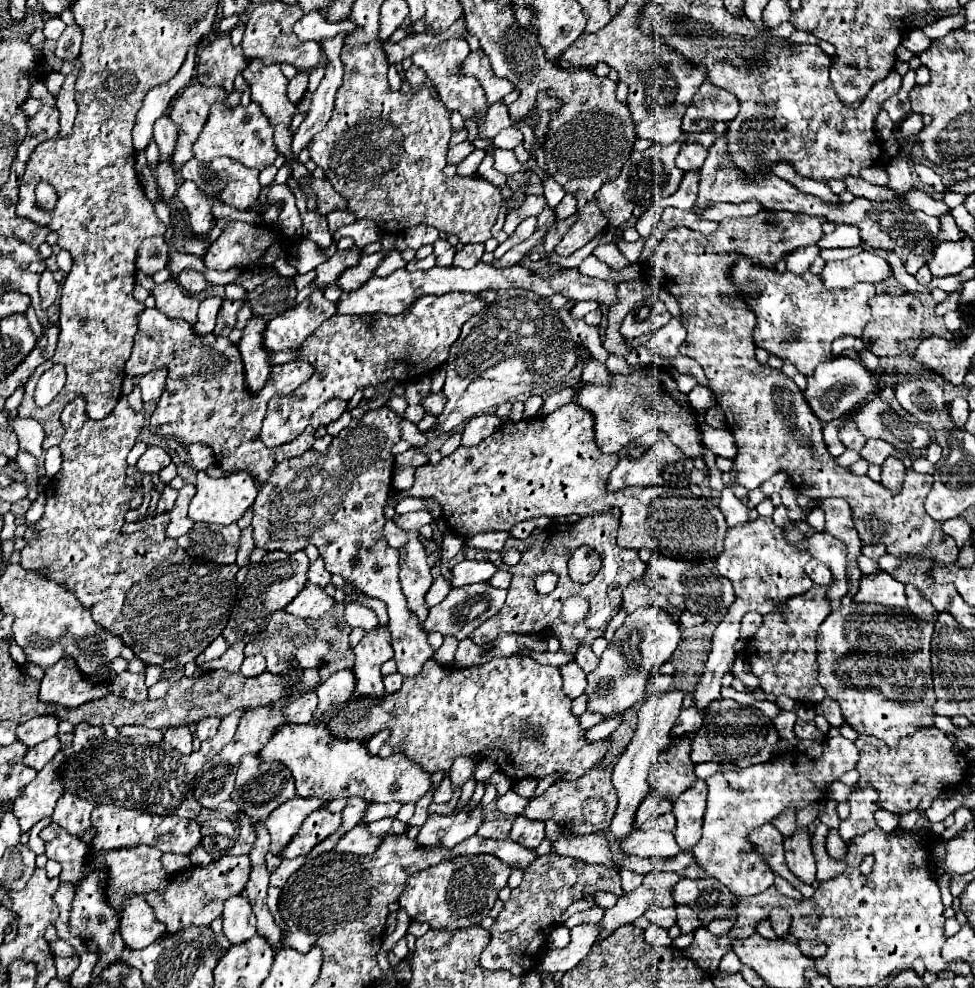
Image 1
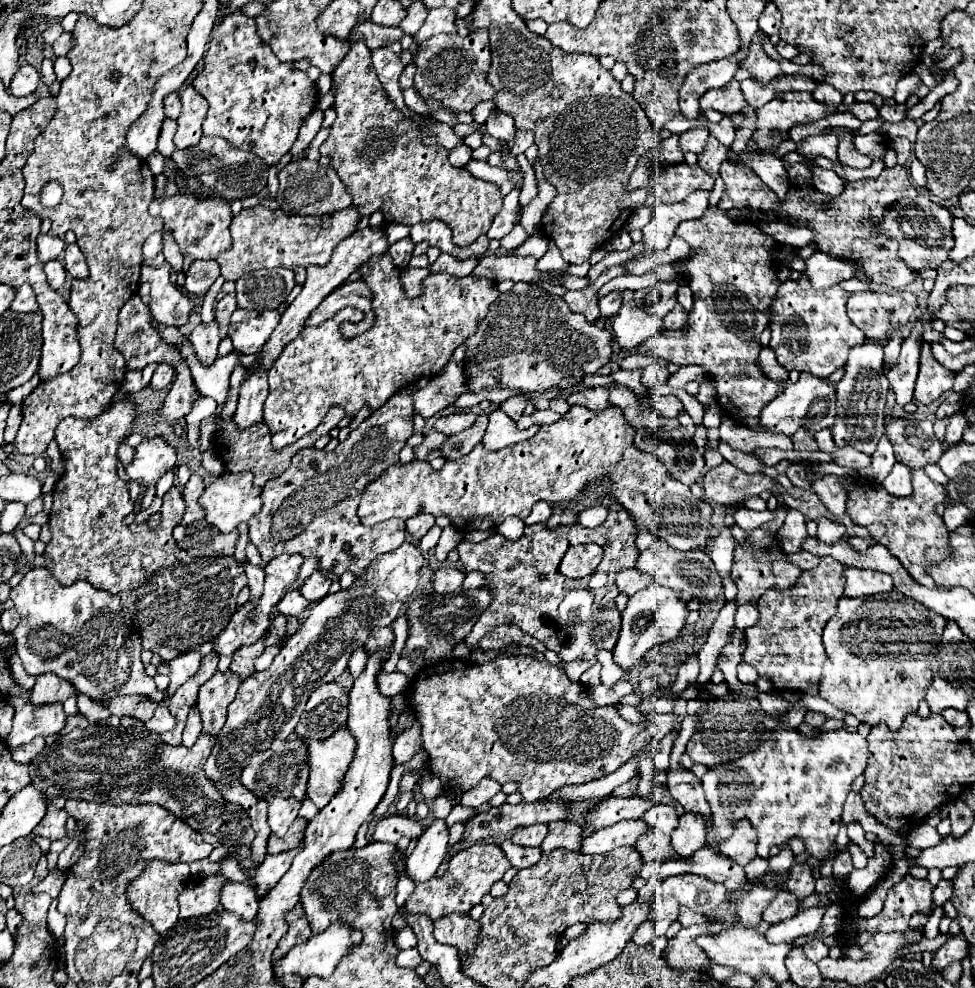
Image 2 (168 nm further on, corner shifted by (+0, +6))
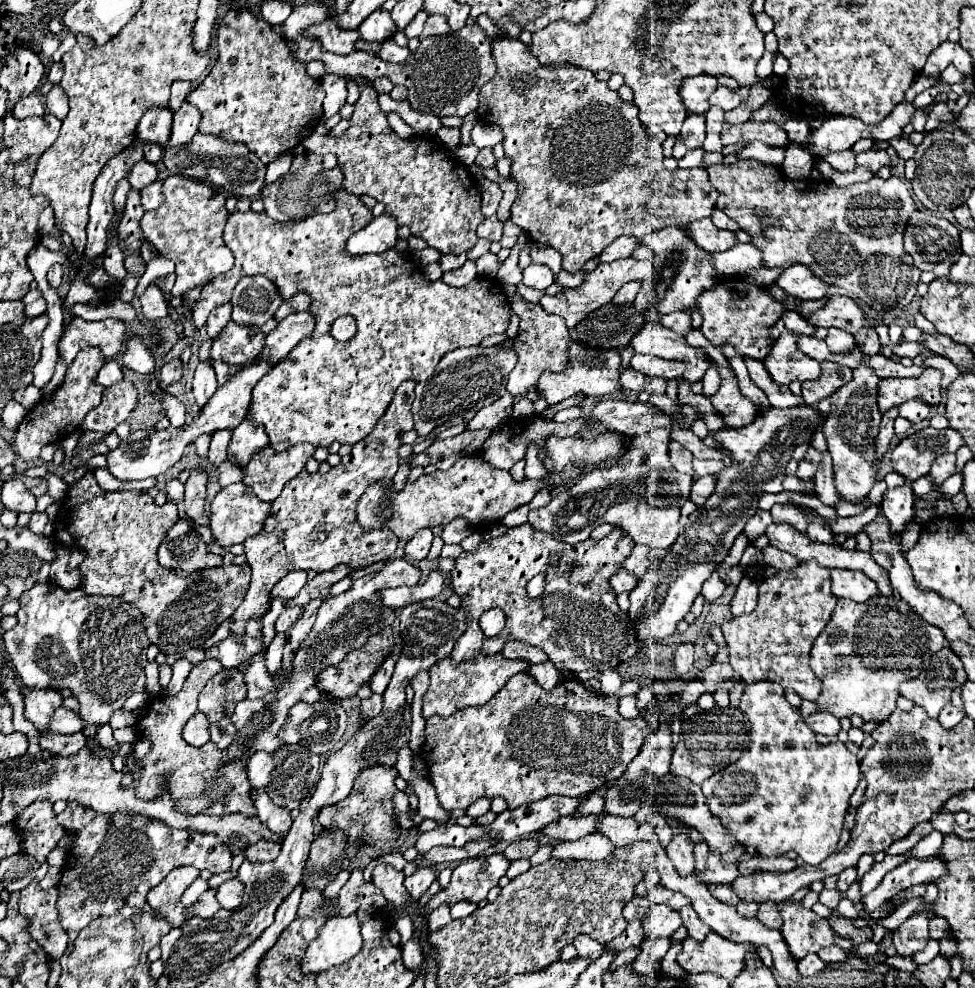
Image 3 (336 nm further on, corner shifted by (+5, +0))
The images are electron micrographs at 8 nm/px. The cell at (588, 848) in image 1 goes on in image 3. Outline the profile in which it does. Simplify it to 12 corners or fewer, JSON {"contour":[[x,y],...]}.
{"contour":[[544,844],[530,858],[532,866],[550,860],[552,844]]}

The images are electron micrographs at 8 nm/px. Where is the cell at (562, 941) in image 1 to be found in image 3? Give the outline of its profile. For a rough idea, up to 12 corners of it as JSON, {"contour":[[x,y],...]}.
{"contour":[[576,936],[572,946],[592,962],[602,954],[602,946],[590,936]]}

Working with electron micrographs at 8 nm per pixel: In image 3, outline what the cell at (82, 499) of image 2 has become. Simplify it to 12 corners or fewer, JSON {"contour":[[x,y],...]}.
{"contour":[[68,486],[58,544],[80,586],[140,610],[164,656],[202,648],[250,570],[168,570],[172,500]]}

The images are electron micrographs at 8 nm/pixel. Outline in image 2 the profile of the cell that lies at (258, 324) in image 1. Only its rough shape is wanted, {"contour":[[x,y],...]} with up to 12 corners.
{"contour":[[251,372],[239,390],[235,424],[263,422],[267,372]]}

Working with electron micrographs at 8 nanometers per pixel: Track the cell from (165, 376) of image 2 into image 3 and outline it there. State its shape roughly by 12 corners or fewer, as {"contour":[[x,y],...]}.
{"contour":[[182,362],[162,366],[158,378],[162,386],[174,384],[182,376]]}

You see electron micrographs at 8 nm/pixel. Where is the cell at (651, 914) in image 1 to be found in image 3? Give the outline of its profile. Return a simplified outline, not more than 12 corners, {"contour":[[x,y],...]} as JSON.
{"contour":[[654,904],[642,920],[646,936],[670,938],[682,926],[676,910]]}

